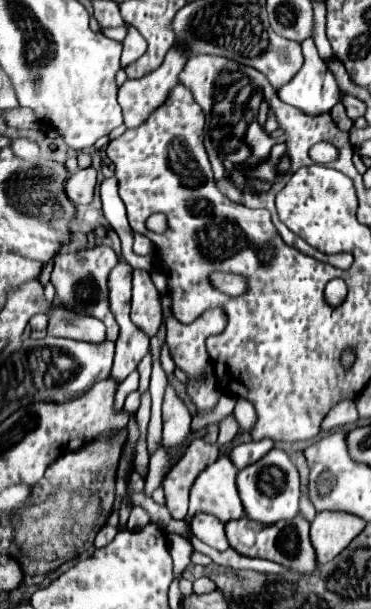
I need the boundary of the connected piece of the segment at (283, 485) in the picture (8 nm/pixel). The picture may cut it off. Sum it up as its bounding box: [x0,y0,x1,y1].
[237,448,301,524]

